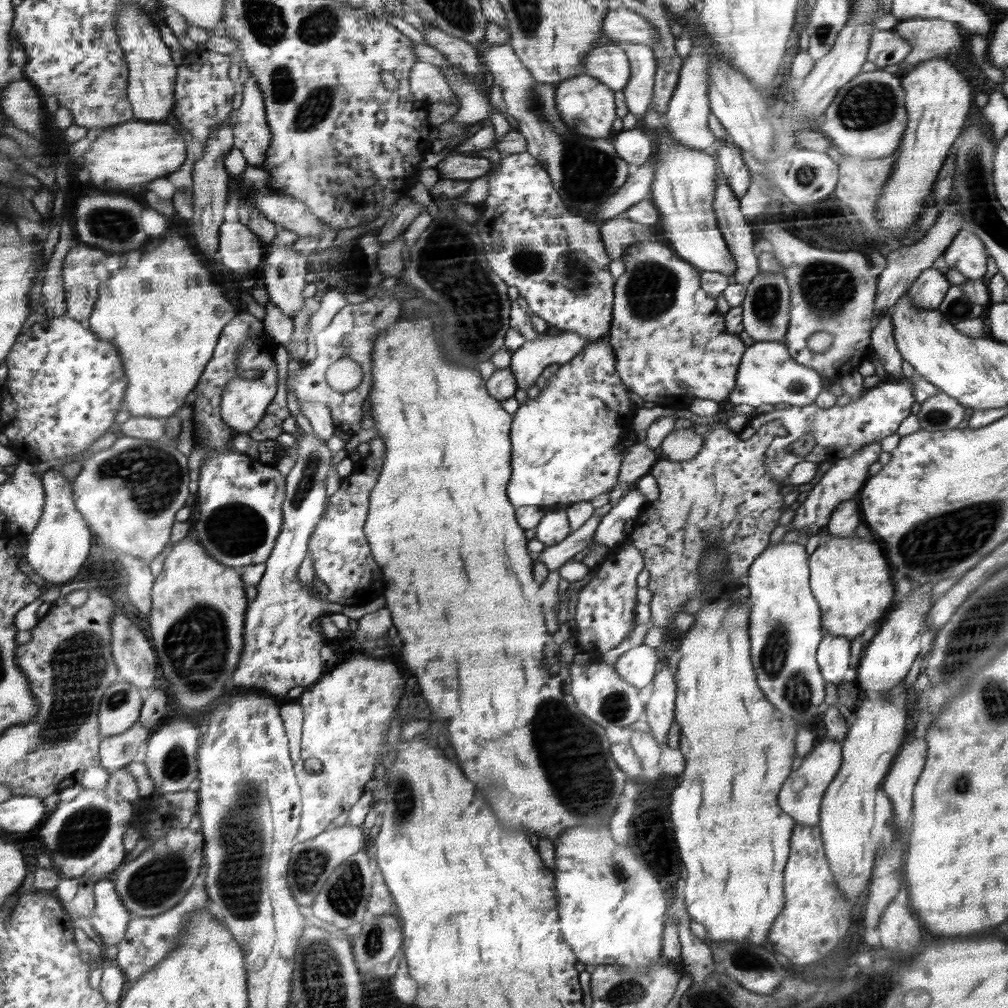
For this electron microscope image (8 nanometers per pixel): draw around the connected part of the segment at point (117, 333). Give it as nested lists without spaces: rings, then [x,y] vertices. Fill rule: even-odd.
[[[172,232],[166,240],[162,240],[160,246],[154,246],[154,244],[148,246],[148,252],[146,252],[144,258],[142,258],[142,266],[138,266],[138,268],[122,268],[120,272],[116,272],[114,276],[110,277],[110,281],[104,283],[100,288],[101,297],[91,316],[91,325],[92,330],[97,334],[98,338],[113,341],[119,348],[120,354],[124,359],[127,377],[130,380],[125,396],[124,411],[133,412],[134,417],[155,416],[156,418],[172,418],[181,410],[182,406],[186,404],[189,397],[193,396],[196,392],[200,381],[203,379],[204,373],[207,371],[207,366],[215,357],[215,352],[219,346],[224,329],[241,313],[236,307],[236,301],[226,296],[226,290],[214,282],[214,272],[212,272],[210,266],[204,262],[204,258],[198,256],[196,250],[190,246],[190,242],[188,242],[184,236],[176,234],[176,232]]]

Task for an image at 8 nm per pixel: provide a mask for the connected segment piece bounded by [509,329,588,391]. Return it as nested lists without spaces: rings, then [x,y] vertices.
[[[549,329],[534,340],[526,341],[520,349],[512,353],[509,369],[515,376],[517,388],[528,390],[535,384],[542,371],[552,363],[570,363],[588,342],[567,330],[552,333]]]

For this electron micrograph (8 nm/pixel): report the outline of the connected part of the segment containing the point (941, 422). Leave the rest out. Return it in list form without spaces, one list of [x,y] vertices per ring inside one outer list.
[[[940,391],[920,404],[917,417],[922,430],[936,432],[956,428],[969,413],[956,397]]]

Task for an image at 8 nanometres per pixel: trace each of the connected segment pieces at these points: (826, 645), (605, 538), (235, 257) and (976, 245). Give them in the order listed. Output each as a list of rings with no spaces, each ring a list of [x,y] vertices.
[[[827,634],[819,644],[819,667],[823,671],[824,680],[829,683],[840,683],[844,673],[853,665],[850,655],[849,638]]]
[[[630,488],[620,502],[606,516],[600,518],[598,528],[594,531],[594,543],[604,545],[609,550],[626,543],[628,535],[625,535],[625,525],[638,517],[647,505],[646,497],[635,488]]]
[[[241,220],[227,222],[221,228],[220,262],[233,271],[247,271],[262,266],[262,246],[256,233]]]
[[[961,229],[943,254],[943,264],[955,268],[970,280],[986,274],[986,245],[974,233]]]

